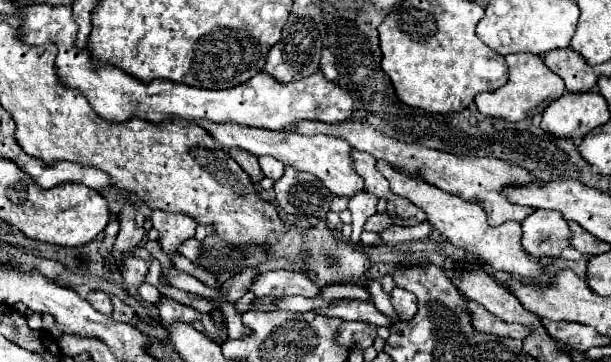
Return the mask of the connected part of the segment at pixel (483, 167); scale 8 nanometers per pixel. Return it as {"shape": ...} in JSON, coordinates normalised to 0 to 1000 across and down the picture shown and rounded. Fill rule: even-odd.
{"shape":[[[491,334],[484,345],[484,356],[478,356],[481,367],[494,367],[494,373],[517,373],[517,367],[530,367],[530,373],[547,373],[547,378],[560,378],[566,384],[579,412],[586,417],[599,417],[606,428],[612,428],[615,439],[632,439],[638,456],[645,456],[651,472],[664,472],[674,489],[687,489],[697,494],[700,506],[740,533],[740,539],[753,539],[756,550],[779,550],[792,566],[802,616],[805,622],[818,622],[825,610],[854,610],[861,605],[874,577],[871,572],[851,572],[835,561],[822,522],[828,511],[861,511],[871,500],[867,478],[848,456],[835,456],[822,439],[812,434],[746,434],[740,423],[727,423],[717,412],[700,412],[691,401],[674,401],[674,395],[661,395],[661,390],[648,390],[628,367],[615,367],[615,356],[609,356],[609,345],[602,340],[583,340],[583,334],[560,334],[560,340],[520,340],[520,334]]]}

